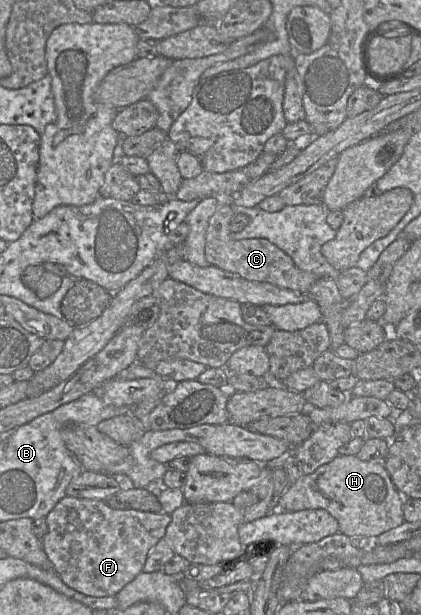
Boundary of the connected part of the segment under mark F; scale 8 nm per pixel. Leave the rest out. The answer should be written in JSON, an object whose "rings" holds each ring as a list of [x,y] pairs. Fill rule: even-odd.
{"rings":[[[65,495],[45,519],[48,532],[42,546],[62,582],[87,596],[109,597],[143,571],[148,553],[165,536],[171,515],[113,509],[105,501]]]}

